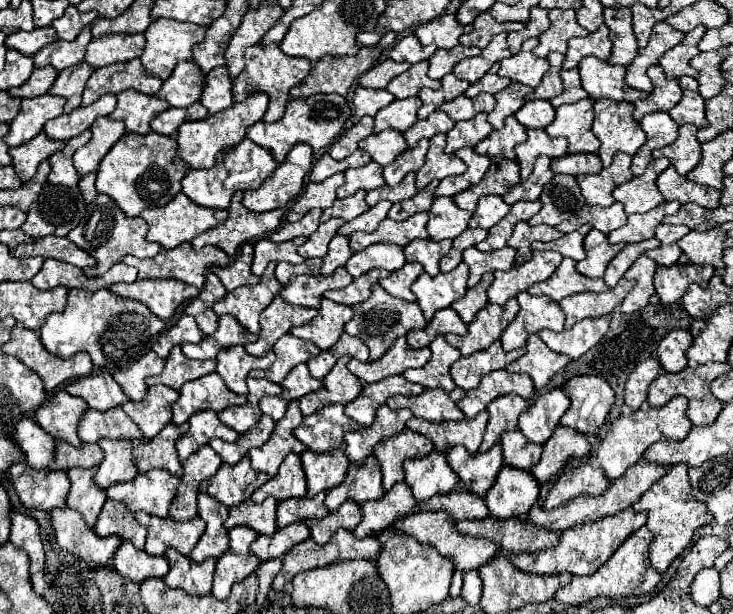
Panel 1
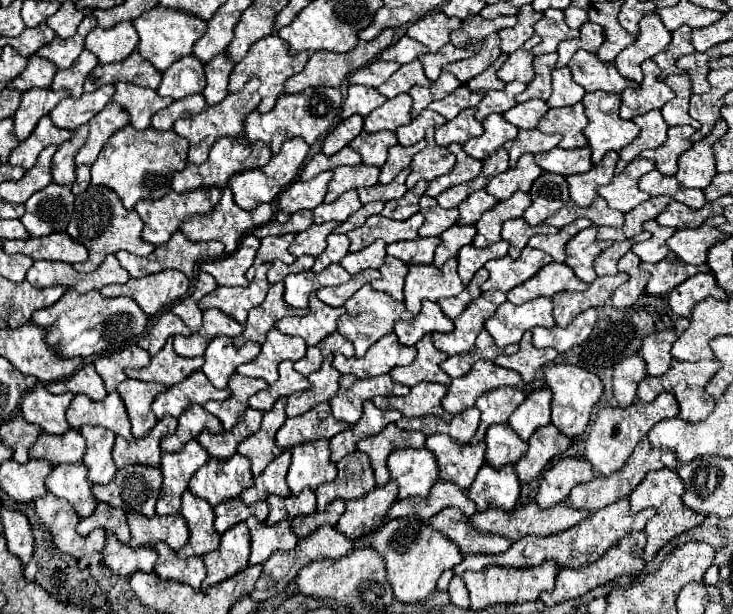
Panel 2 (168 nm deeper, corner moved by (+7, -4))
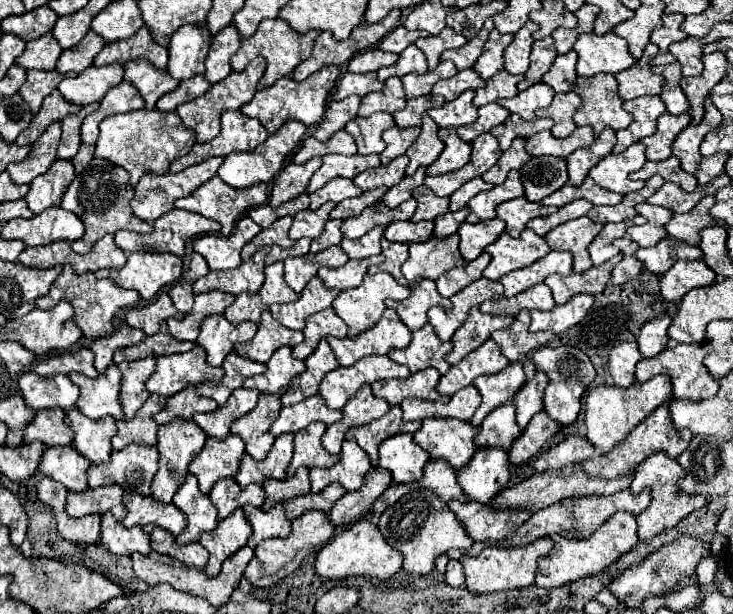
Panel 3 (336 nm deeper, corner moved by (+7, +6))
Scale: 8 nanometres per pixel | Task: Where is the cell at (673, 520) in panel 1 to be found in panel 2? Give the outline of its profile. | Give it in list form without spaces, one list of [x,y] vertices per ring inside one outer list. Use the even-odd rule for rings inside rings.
[[[669,468],[649,472],[643,478],[643,482],[631,492],[629,500],[631,500],[631,508],[633,510],[643,510],[643,508],[649,508],[649,506],[653,506],[657,510],[657,514],[645,524],[645,530],[643,530],[647,534],[647,544],[645,544],[645,550],[641,554],[641,558],[645,562],[651,562],[653,556],[659,552],[659,548],[665,542],[669,542],[671,538],[675,538],[675,536],[679,536],[679,534],[695,528],[695,526],[699,526],[705,520],[703,514],[693,512],[691,508],[687,508],[681,502],[681,494],[683,494],[683,482],[679,480],[679,474],[673,472],[673,470],[669,470]]]

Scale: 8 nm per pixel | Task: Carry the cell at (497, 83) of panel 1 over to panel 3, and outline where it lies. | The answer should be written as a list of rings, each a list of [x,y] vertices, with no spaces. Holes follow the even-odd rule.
[[[491,30],[489,34],[489,42],[485,44],[485,50],[481,54],[481,58],[475,62],[473,70],[483,78],[489,80],[491,76],[495,76],[499,70],[503,70],[503,52],[505,48],[511,44],[513,36],[511,34],[499,34],[497,30]]]

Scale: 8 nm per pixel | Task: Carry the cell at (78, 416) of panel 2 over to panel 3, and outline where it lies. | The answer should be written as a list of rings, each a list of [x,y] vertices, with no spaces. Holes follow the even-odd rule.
[[[115,364],[109,366],[109,370],[99,378],[85,378],[81,374],[71,374],[69,378],[81,390],[81,396],[77,400],[77,410],[81,414],[93,420],[99,420],[105,416],[111,416],[115,420],[125,418],[123,406],[119,400],[121,372],[117,370]]]

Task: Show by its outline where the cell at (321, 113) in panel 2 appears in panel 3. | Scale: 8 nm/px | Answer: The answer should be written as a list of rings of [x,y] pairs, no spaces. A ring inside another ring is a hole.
[[[325,66],[317,72],[313,72],[309,78],[305,78],[303,82],[295,82],[291,80],[289,76],[277,80],[273,86],[269,88],[261,88],[251,102],[247,102],[241,112],[249,118],[257,118],[265,130],[269,134],[277,132],[285,122],[289,120],[299,120],[303,122],[305,126],[311,126],[311,124],[319,124],[325,110],[327,110],[327,98],[329,94],[333,92],[335,84],[337,84],[337,78],[339,78],[339,68],[337,66]]]

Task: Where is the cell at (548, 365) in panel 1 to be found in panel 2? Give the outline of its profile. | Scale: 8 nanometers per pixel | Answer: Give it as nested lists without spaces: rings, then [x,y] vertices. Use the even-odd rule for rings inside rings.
[[[525,332],[521,342],[519,342],[519,352],[517,354],[511,354],[511,356],[497,356],[497,360],[493,360],[497,366],[501,368],[509,368],[509,370],[515,370],[517,374],[521,374],[523,382],[531,382],[537,374],[537,370],[549,366],[557,352],[555,348],[535,348],[531,344],[531,332]]]

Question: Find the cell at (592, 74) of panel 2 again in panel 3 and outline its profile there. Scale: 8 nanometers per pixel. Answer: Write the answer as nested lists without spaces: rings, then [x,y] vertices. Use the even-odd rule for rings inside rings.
[[[593,32],[581,34],[573,50],[579,54],[577,74],[587,76],[587,78],[601,72],[617,74],[637,64],[637,60],[627,50],[627,42],[615,36],[613,32],[605,36],[597,36]]]

